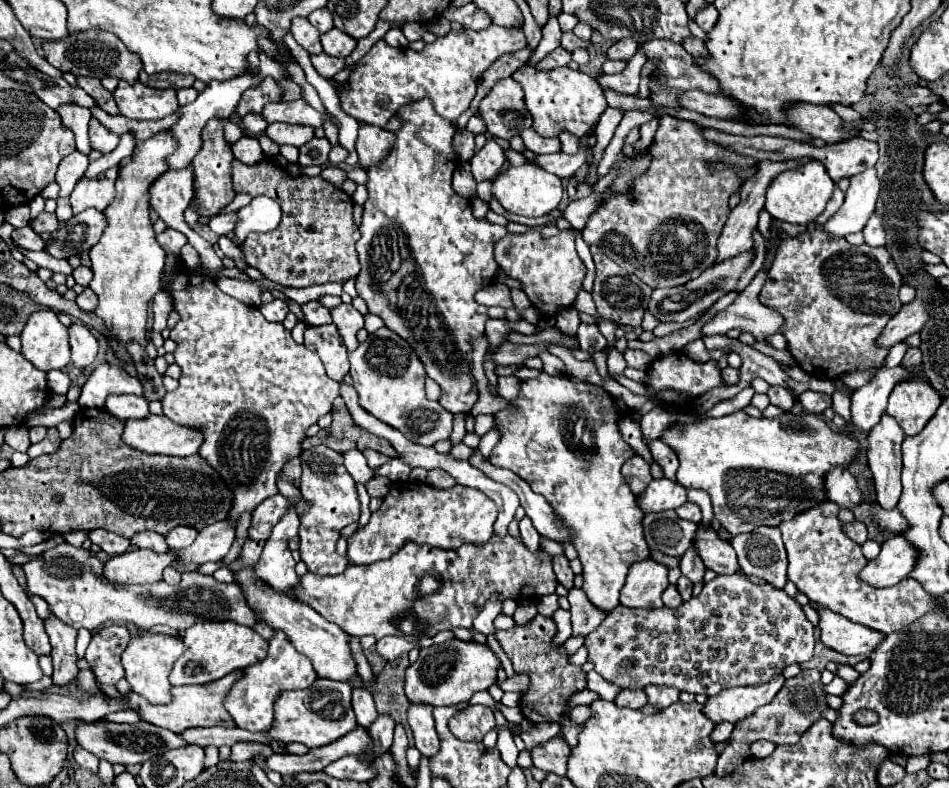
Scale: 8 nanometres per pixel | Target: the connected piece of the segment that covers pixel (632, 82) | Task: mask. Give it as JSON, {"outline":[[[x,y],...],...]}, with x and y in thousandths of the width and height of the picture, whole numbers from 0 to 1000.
{"outline":[[[671,63],[654,94],[633,94],[631,109],[635,114],[669,122],[673,117],[673,91],[675,91],[675,84],[680,81],[680,74],[682,71],[678,69],[678,63]]]}

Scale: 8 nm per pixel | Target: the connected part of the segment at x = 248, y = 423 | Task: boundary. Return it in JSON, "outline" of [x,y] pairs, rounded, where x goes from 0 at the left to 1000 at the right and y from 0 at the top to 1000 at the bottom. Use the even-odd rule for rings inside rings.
{"outline":[[[176,322],[176,340],[193,343],[172,358],[172,368],[182,378],[182,393],[191,401],[180,419],[180,431],[189,437],[184,444],[184,462],[191,464],[193,475],[189,480],[189,492],[176,497],[170,508],[172,525],[187,538],[214,546],[216,561],[210,576],[227,591],[243,619],[248,635],[241,657],[250,665],[254,650],[267,650],[279,632],[292,627],[290,604],[305,581],[317,576],[321,546],[340,525],[349,523],[349,513],[357,503],[357,487],[342,475],[340,459],[332,447],[326,447],[319,437],[311,437],[307,421],[302,421],[298,411],[281,409],[267,388],[235,373],[227,353],[199,345],[191,327],[182,322]]]}

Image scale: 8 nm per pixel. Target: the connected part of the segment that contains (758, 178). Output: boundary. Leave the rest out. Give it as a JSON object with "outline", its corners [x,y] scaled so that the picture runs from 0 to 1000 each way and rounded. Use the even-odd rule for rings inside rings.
{"outline":[[[846,201],[846,203],[834,203],[834,206],[800,206],[800,216],[796,223],[791,223],[783,236],[781,236],[781,256],[777,264],[770,266],[764,287],[762,287],[762,294],[756,305],[756,330],[753,335],[758,332],[764,332],[766,327],[774,327],[774,322],[783,322],[787,317],[793,315],[793,294],[798,289],[798,277],[800,277],[800,269],[806,259],[806,241],[810,236],[810,231],[825,216],[834,216],[836,211],[842,211],[846,206],[852,206],[852,201]]]}

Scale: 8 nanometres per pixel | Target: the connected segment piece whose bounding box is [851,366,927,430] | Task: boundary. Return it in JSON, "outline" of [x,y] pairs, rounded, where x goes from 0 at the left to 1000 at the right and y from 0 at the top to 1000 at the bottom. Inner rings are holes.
{"outline":[[[945,464],[945,467],[930,467],[922,472],[918,485],[901,495],[897,503],[897,536],[907,546],[918,546],[933,525],[935,505],[939,495],[947,485],[962,480],[977,482],[977,475],[973,475],[973,464],[964,464],[964,467]]]}

